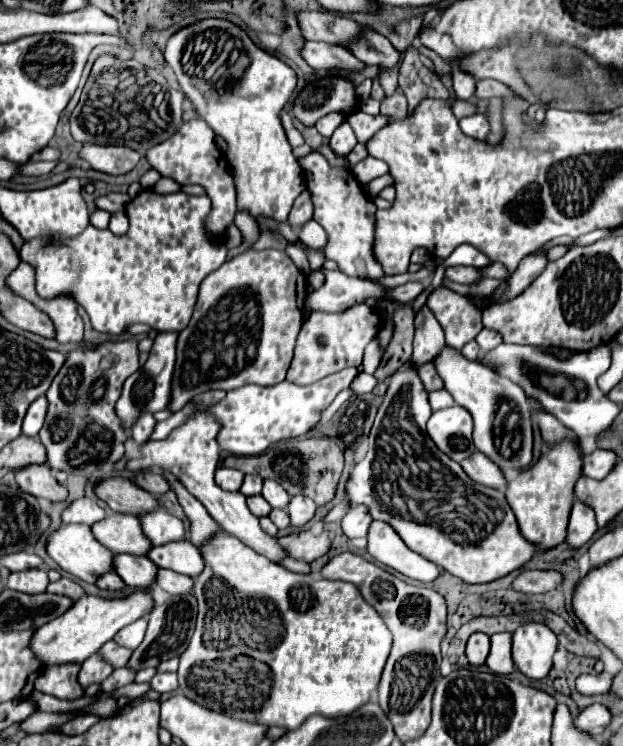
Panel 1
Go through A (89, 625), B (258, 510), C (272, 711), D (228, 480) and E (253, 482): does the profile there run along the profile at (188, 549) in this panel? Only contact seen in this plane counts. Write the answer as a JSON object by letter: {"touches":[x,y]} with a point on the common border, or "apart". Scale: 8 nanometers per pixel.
{"A":"apart","B":"apart","C":{"touches":[202,562]},"D":"apart","E":"apart"}

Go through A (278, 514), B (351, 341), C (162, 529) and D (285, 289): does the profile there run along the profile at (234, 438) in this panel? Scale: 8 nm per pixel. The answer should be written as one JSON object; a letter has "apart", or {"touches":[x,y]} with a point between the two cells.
{"A":"apart","B":{"touches":[322,377]},"C":"apart","D":{"touches":[256,383]}}

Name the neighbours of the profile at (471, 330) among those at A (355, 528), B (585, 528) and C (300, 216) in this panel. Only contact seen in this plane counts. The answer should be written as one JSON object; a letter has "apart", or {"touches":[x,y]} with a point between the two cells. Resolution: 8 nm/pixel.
{"A":"apart","B":"apart","C":"apart"}

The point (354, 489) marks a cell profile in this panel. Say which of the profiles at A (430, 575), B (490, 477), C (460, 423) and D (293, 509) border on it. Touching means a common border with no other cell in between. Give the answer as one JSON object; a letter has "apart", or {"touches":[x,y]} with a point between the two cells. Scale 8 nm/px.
{"A":{"touches":[408,545]},"B":{"touches":[476,481]},"C":{"touches":[435,443]},"D":"apart"}

